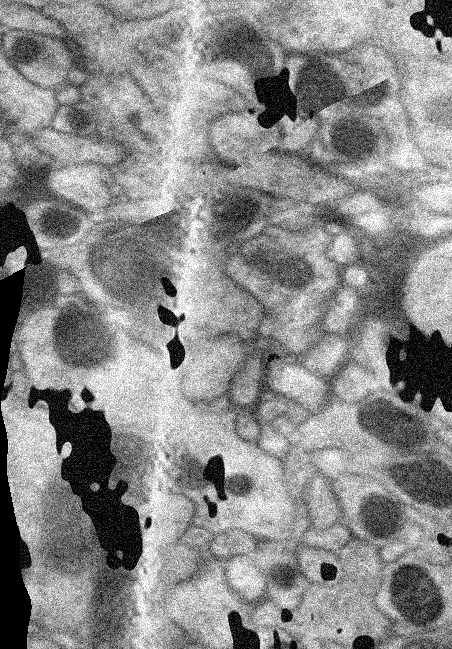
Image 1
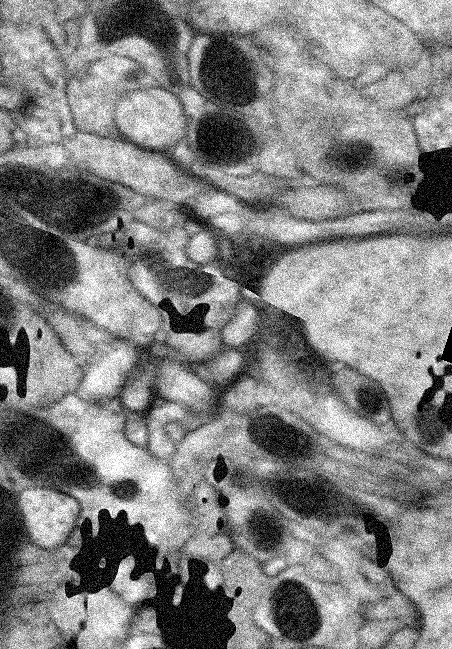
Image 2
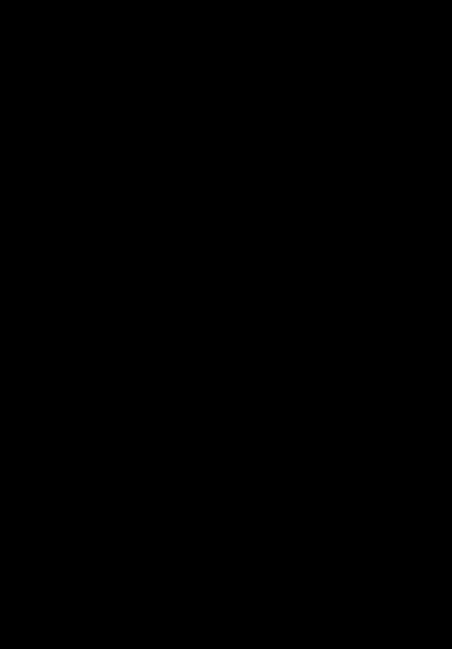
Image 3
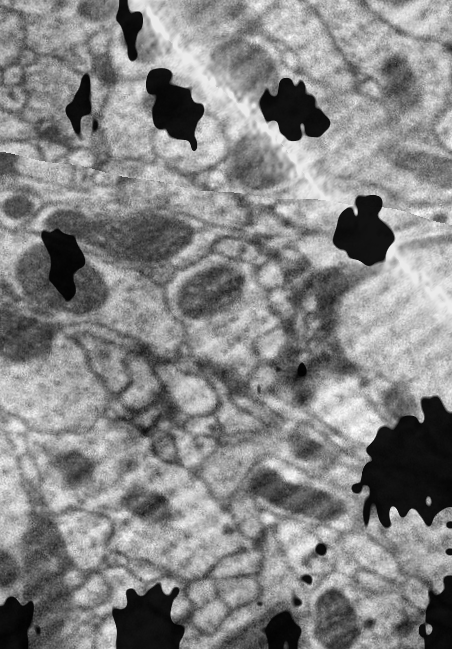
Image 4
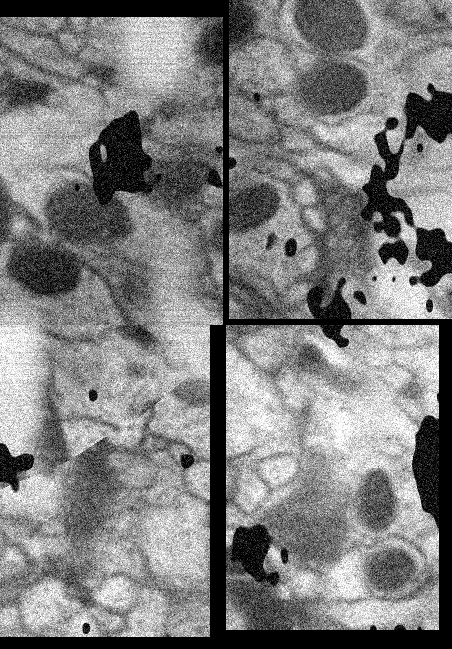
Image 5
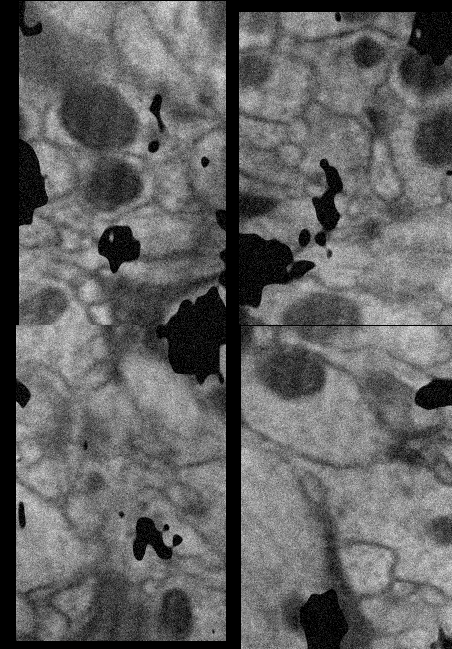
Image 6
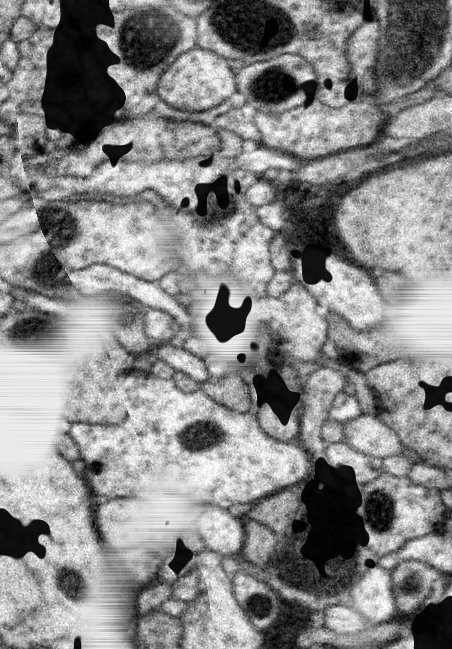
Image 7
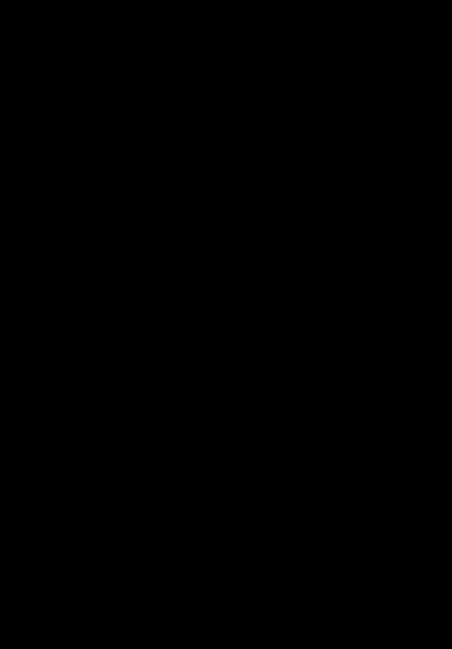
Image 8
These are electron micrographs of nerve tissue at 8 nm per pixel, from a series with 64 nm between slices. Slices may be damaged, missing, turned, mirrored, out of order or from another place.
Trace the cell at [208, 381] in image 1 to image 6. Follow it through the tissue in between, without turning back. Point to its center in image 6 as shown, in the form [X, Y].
[423, 417]

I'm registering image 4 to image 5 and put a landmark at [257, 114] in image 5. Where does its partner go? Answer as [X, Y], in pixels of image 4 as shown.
[221, 198]

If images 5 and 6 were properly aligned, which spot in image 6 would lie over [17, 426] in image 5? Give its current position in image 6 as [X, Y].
[294, 557]

